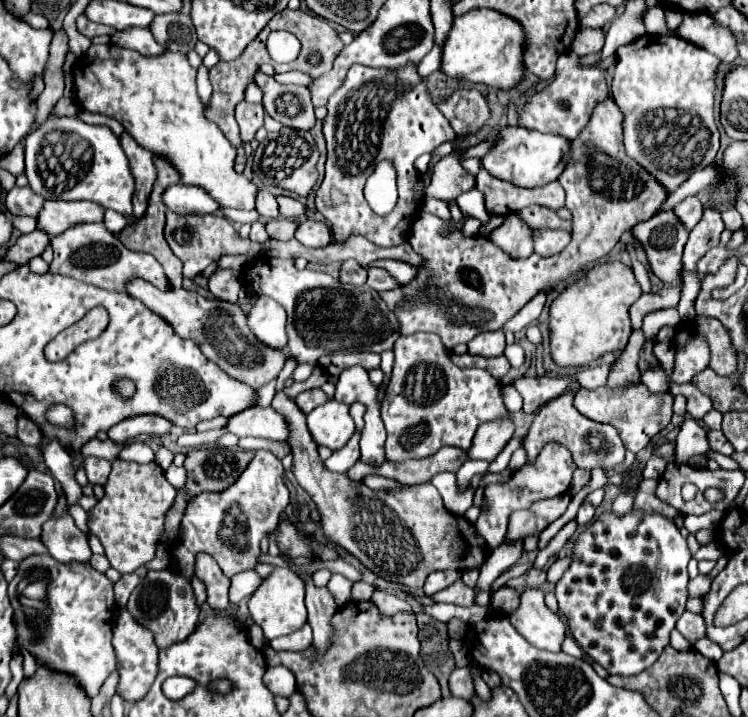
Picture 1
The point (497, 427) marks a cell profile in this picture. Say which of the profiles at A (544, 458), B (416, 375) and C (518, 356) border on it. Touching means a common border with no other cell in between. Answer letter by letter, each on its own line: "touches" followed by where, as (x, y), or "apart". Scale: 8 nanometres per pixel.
A: apart
B: touches (480, 425)
C: apart

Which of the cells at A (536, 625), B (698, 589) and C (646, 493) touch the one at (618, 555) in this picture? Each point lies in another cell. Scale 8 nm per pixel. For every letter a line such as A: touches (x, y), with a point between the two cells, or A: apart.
A: touches (565, 621)
B: touches (687, 588)
C: touches (655, 512)

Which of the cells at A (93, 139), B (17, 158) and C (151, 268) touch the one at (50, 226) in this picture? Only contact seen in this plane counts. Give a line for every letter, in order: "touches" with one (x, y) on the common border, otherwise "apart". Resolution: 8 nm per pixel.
A: touches (78, 200)
B: apart
C: touches (76, 225)

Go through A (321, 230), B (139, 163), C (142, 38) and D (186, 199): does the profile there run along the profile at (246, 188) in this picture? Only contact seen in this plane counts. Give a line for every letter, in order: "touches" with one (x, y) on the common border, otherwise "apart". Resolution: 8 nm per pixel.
A: apart
B: touches (138, 142)
C: touches (136, 51)
D: touches (204, 189)

